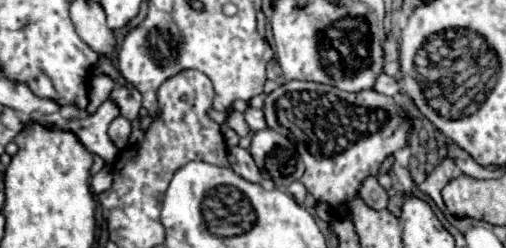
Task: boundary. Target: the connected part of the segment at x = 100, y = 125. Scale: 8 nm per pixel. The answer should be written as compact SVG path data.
M106 100L96 114L86 116L82 120L70 120L66 122L66 128L76 132L80 142L92 152L106 160L106 164L112 164L118 158L118 148L108 140L106 130L108 124L120 116L120 108L114 100Z

